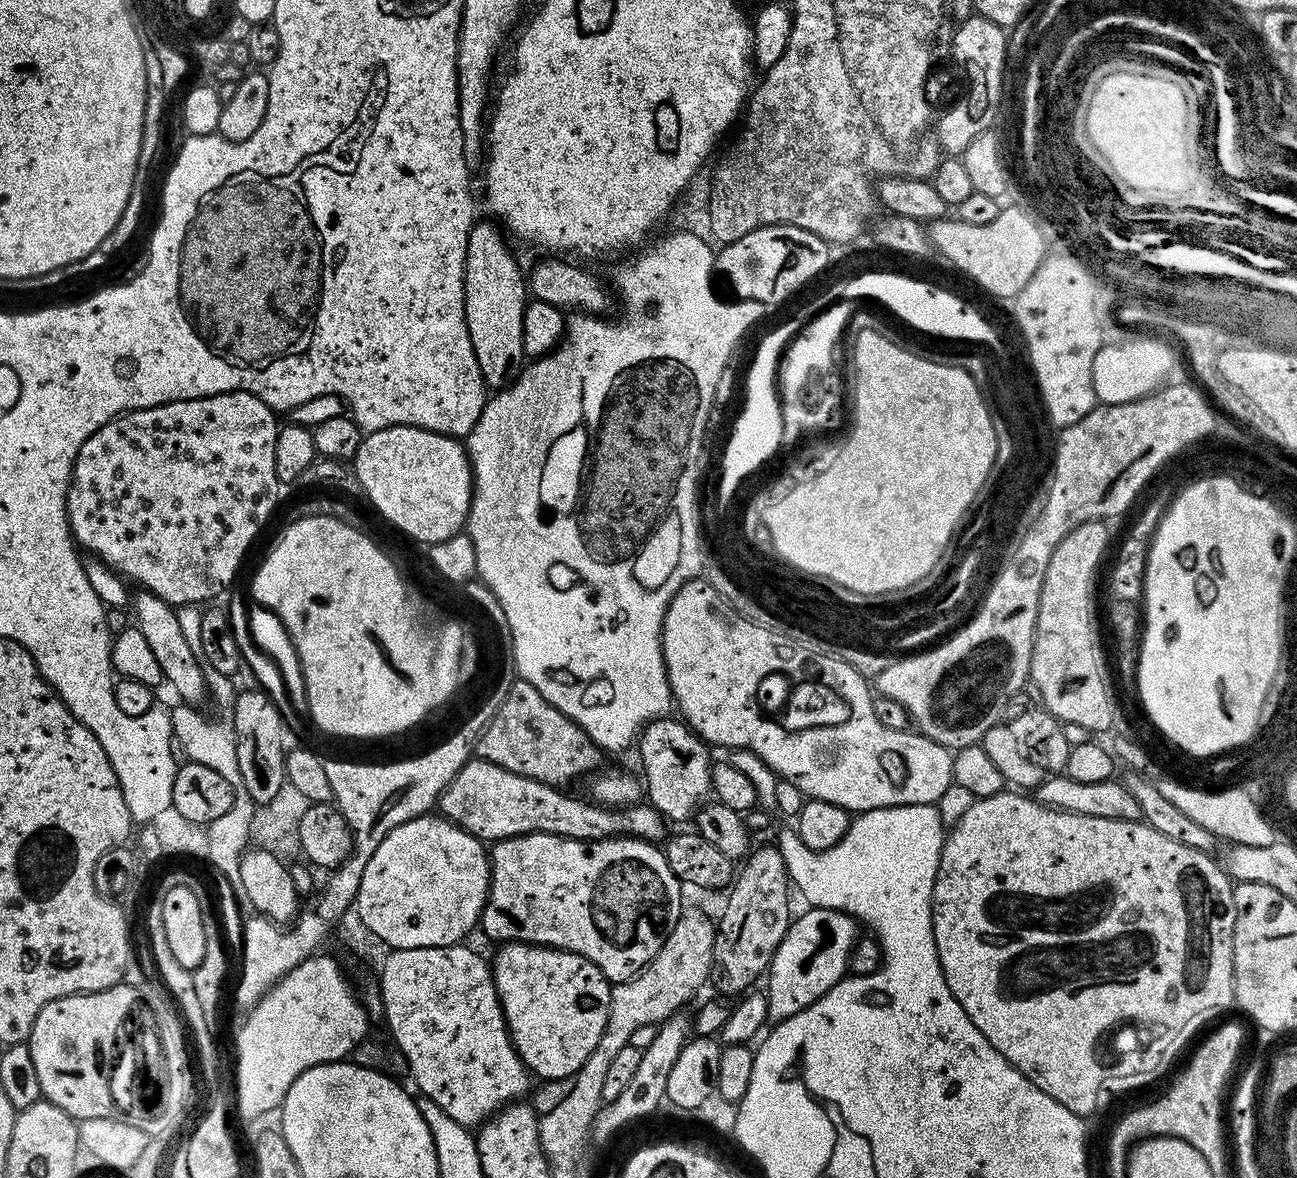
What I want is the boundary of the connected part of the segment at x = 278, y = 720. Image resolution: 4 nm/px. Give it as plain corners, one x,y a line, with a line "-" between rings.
254,690
239,691
235,695
232,710
236,740
238,768
244,788
257,807
268,805
286,783
284,774
284,736
286,737
281,711
268,699
267,693

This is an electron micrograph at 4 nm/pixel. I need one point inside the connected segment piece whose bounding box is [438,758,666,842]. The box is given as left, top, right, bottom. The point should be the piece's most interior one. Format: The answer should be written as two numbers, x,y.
488,801

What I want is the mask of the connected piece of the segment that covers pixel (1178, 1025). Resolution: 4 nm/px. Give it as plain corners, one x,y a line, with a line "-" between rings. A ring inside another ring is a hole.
1005,790
993,796
982,796
973,799
971,803
972,805
961,814
960,821
953,828
951,825
950,831
944,837
944,849
940,855
940,865
932,891
934,946
938,950
938,962
942,966
946,986
950,986
950,994
954,994
958,1006
962,1006
962,1010
966,1010
970,1022
974,1022
974,1026
978,1026
978,1030
988,1039
990,1046
994,1046
994,1050
998,1050
998,1054
1002,1054
1002,1058
1006,1058
1006,1062
1014,1065
1027,1080
1034,1082
1034,1086
1038,1086
1038,1090
1050,1094
1050,1098
1054,1098
1054,1102
1066,1106
1066,1110
1070,1110
1075,1116
1088,1118
1091,1112
1096,1114
1101,1111
1100,1096
1104,1096
1104,1068
1100,1068
1100,1064
1096,1064
1096,1048
1092,1048
1092,1044
1096,1044
1096,1036
1100,1036
1100,1032
1104,1032
1104,1028
1108,1028
1108,1024
1116,1024
1116,1020
1124,1020
1124,1016
1136,1016
1136,1020
1152,1020
1152,1024
1164,1024
1164,1028
1176,1028
1176,1032
1180,1032
1180,1040
1191,1041
1195,1037
1195,1032
1203,1024
1210,1023
1215,1016
1220,1016
1228,1007
1233,1007
1236,998
1234,946
1232,945
1234,942
1234,922
1236,921
1234,898
1232,897
1233,881
1217,861
1215,864
1211,860
1213,857
1209,853
1199,852
1190,846
1182,846
1182,842
1174,842
1174,838
1166,838
1166,834
1158,834
1158,830
1154,830
1149,824
1140,820
1094,818
1086,814
1064,812
1061,808
1047,808
1045,804
1041,804
1031,795
1021,794
1016,790

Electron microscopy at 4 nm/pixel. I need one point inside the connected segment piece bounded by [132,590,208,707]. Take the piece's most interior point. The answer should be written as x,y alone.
157,620

